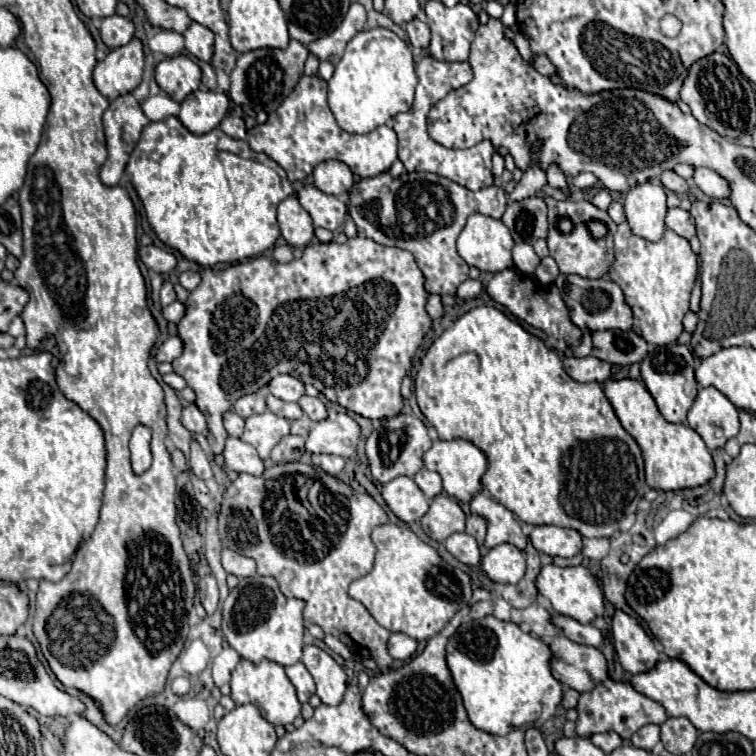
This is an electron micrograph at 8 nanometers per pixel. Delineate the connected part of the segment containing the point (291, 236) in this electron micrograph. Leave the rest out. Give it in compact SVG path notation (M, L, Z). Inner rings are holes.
M296 196L286 198L278 206L278 224L282 238L296 248L304 248L314 238L314 226L310 214L300 206Z

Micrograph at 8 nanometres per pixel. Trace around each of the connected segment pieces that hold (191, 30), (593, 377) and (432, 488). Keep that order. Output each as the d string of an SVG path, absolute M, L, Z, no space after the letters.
M192 22L188 26L188 30L182 32L182 38L184 38L184 46L190 54L194 54L196 58L200 58L204 62L210 62L212 52L214 52L214 34L206 26Z
M568 356L568 358L564 358L564 370L576 382L598 382L598 384L602 384L604 380L610 378L610 364L596 358L596 356L584 356L584 358Z
M422 468L416 476L414 482L422 488L422 492L426 494L428 500L432 500L434 496L438 496L442 492L442 478L438 472L432 472L428 468Z

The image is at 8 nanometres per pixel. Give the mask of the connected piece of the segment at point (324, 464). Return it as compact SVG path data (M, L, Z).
M314 454L312 456L312 464L320 466L324 472L336 476L344 468L344 458L340 458L340 456L328 456L328 454Z

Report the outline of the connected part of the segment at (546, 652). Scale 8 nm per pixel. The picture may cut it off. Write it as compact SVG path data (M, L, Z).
M486 616L462 624L450 638L446 650L448 668L462 694L468 718L488 734L508 734L516 728L530 728L536 722L542 726L562 702L562 684L550 672L550 648L514 622Z

